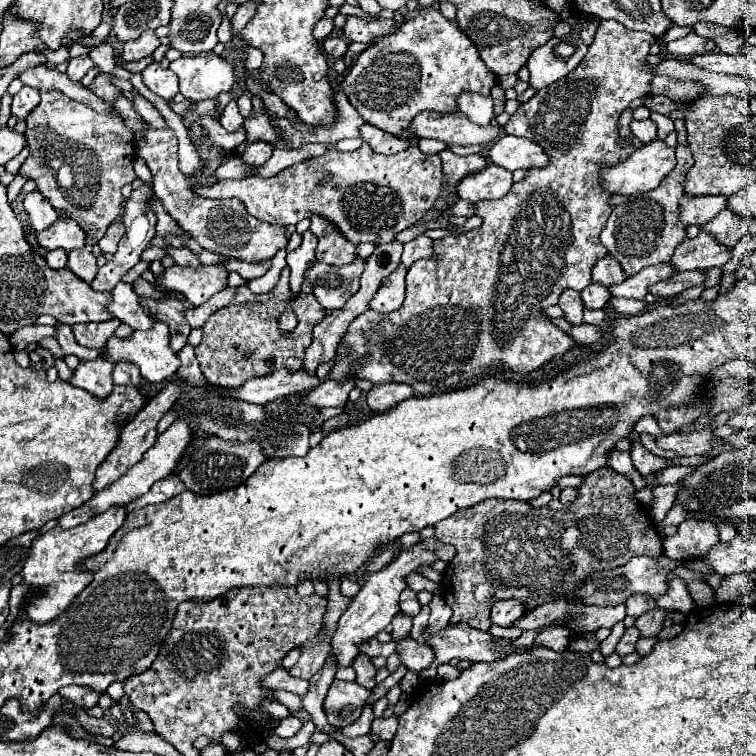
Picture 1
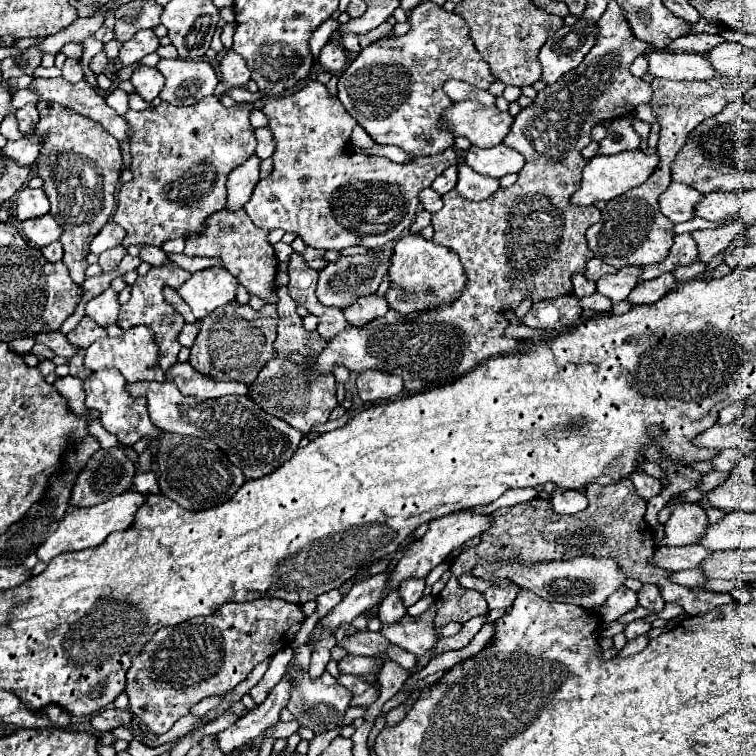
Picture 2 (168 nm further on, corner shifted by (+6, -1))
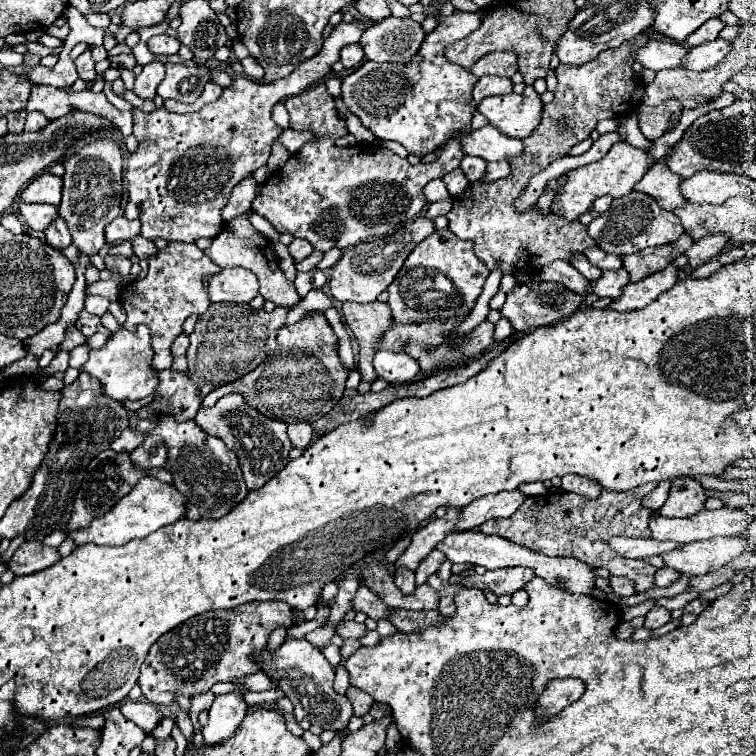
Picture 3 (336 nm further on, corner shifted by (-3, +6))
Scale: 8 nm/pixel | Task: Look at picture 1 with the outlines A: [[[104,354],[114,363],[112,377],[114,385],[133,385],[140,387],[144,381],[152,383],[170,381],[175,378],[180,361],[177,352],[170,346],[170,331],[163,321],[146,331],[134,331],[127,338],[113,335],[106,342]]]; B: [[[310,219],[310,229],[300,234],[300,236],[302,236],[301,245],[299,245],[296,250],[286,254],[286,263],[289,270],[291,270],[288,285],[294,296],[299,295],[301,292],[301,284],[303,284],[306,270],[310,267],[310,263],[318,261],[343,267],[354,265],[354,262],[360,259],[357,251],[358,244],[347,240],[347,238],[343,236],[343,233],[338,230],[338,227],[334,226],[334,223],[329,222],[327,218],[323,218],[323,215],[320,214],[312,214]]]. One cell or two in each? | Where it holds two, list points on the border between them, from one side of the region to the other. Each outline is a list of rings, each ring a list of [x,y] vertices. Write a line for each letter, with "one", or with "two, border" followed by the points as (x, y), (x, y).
A: two, border (114, 363), (120, 358), (131, 361), (137, 366), (140, 376), (144, 380)
B: two, border (310, 229), (317, 238), (315, 248), (316, 260)

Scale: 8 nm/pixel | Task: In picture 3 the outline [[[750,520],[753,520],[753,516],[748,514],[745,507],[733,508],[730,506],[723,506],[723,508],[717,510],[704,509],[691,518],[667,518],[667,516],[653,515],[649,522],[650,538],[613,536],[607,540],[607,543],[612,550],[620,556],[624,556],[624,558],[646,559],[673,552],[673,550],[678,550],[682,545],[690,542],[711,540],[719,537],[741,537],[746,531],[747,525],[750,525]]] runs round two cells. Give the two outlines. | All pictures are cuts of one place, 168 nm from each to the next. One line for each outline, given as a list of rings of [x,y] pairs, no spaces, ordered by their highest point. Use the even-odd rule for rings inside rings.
[[[723,506],[717,510],[702,510],[691,518],[667,518],[667,516],[653,515],[650,518],[649,527],[651,530],[651,538],[659,541],[673,541],[686,545],[690,542],[711,540],[719,537],[734,537],[741,535],[746,531],[747,525],[750,525],[750,516],[745,507],[733,508]]]
[[[613,536],[607,540],[607,543],[620,556],[630,559],[646,559],[667,554],[673,550],[678,550],[683,545],[673,541],[654,540],[651,537],[643,539],[621,536]]]

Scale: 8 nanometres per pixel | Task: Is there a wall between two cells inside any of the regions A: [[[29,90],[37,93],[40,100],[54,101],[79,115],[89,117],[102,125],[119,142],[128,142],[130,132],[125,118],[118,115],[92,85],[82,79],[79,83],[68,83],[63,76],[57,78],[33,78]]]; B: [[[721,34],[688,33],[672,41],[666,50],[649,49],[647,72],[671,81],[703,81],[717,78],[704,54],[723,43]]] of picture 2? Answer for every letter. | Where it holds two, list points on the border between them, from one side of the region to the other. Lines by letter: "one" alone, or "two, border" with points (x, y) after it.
A: one
B: two, border (666, 50), (697, 52), (703, 55)

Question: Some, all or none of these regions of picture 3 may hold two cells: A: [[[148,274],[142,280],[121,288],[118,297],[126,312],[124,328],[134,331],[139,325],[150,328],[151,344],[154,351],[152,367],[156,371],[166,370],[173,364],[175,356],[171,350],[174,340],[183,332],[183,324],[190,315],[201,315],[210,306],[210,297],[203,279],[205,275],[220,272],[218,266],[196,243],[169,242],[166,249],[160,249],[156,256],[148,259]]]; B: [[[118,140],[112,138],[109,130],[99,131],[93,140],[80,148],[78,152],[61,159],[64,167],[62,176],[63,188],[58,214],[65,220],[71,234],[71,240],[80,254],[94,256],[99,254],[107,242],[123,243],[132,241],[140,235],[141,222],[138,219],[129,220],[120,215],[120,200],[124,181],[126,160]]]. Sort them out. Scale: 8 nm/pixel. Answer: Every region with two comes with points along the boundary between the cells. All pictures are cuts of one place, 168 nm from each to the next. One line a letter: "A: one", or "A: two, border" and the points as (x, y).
A: one
B: two, border (119, 215), (114, 217), (105, 226), (104, 239), (106, 242)

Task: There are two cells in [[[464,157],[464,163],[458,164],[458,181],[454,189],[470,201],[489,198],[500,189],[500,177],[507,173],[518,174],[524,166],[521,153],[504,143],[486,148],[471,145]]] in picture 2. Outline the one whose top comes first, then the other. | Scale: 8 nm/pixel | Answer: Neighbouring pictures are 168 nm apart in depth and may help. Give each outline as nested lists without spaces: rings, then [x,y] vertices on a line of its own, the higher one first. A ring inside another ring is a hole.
[[[504,143],[486,148],[471,145],[464,157],[464,163],[472,167],[474,171],[496,179],[504,177],[507,173],[518,174],[524,166],[521,153],[506,147]]]
[[[462,163],[458,164],[458,181],[454,189],[470,201],[483,201],[498,191],[500,186],[499,179],[478,173]]]

